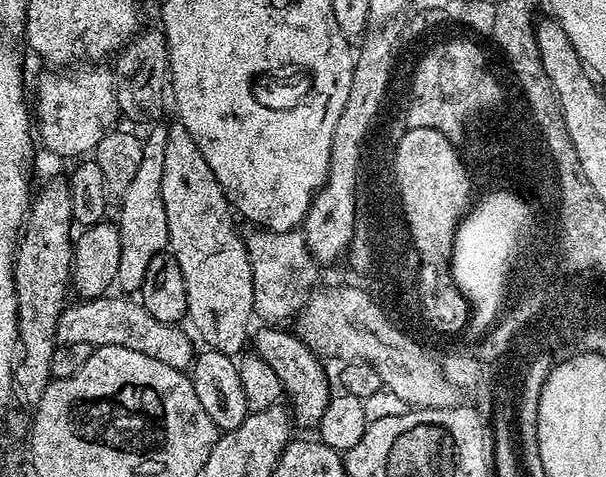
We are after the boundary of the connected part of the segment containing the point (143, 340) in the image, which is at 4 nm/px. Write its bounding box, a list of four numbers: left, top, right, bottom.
[56,295,178,354]

